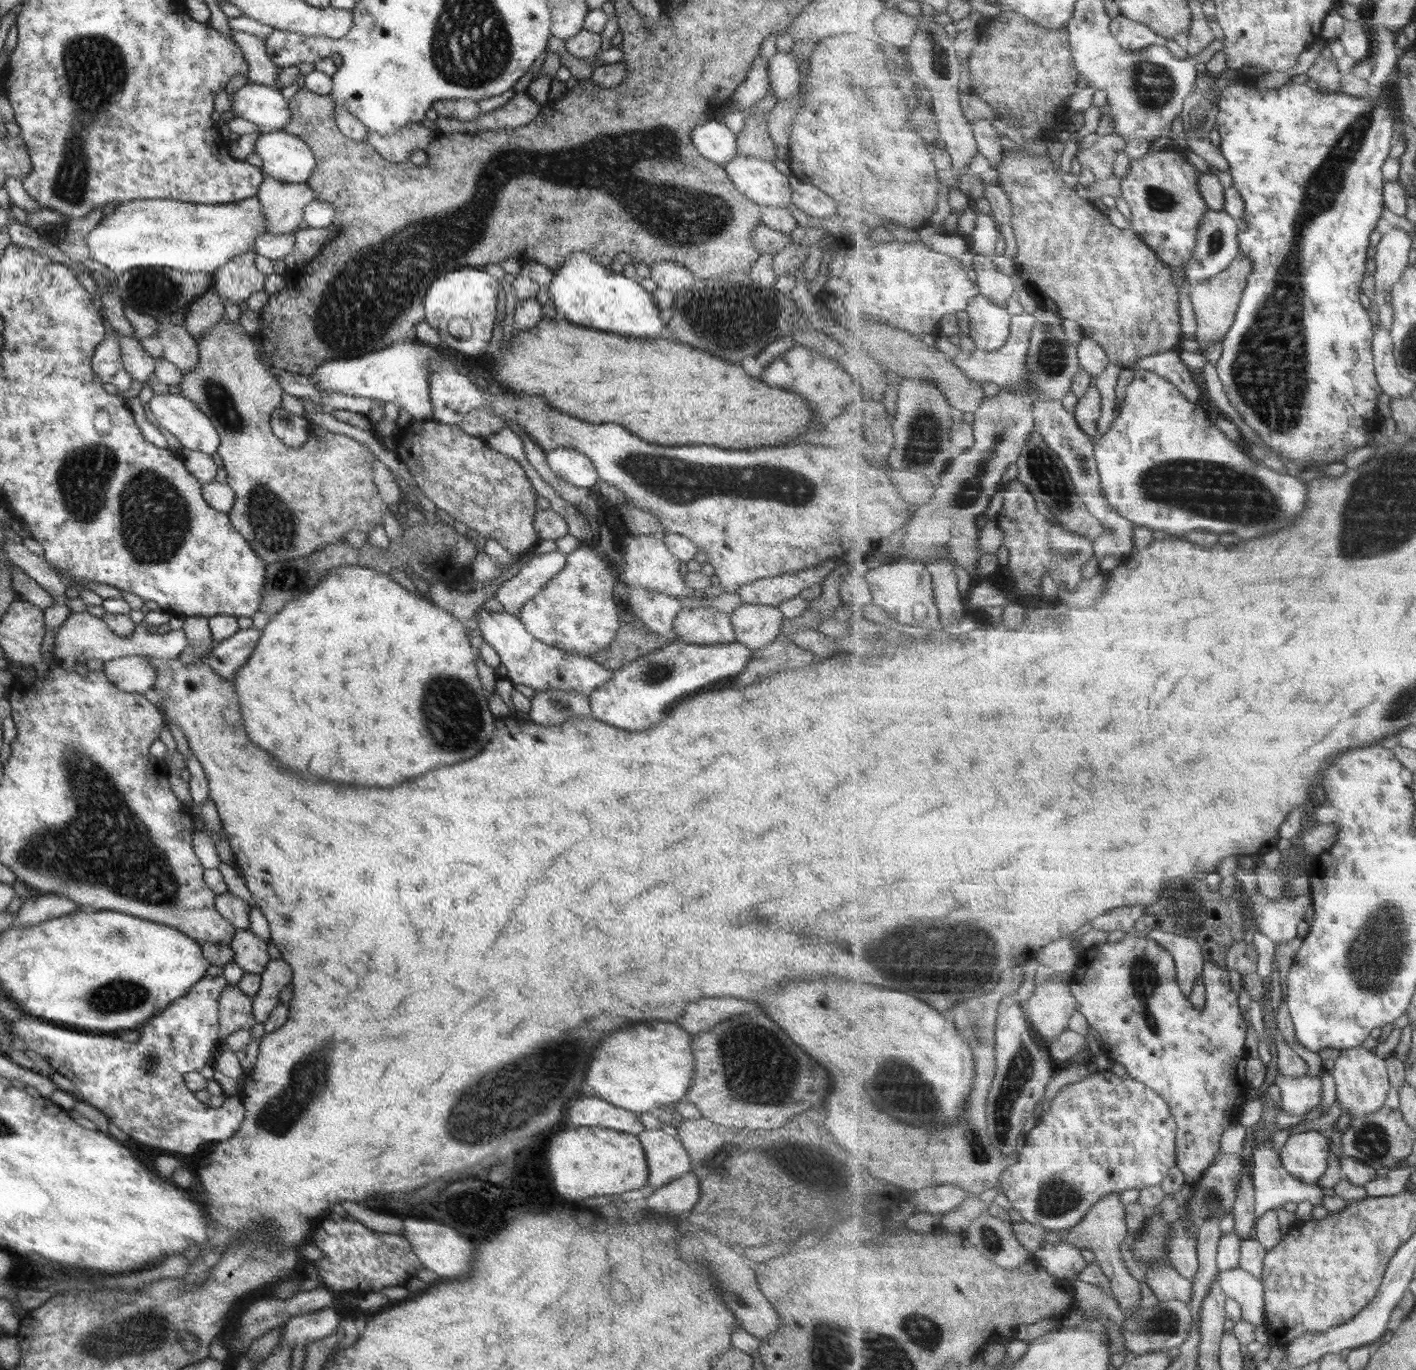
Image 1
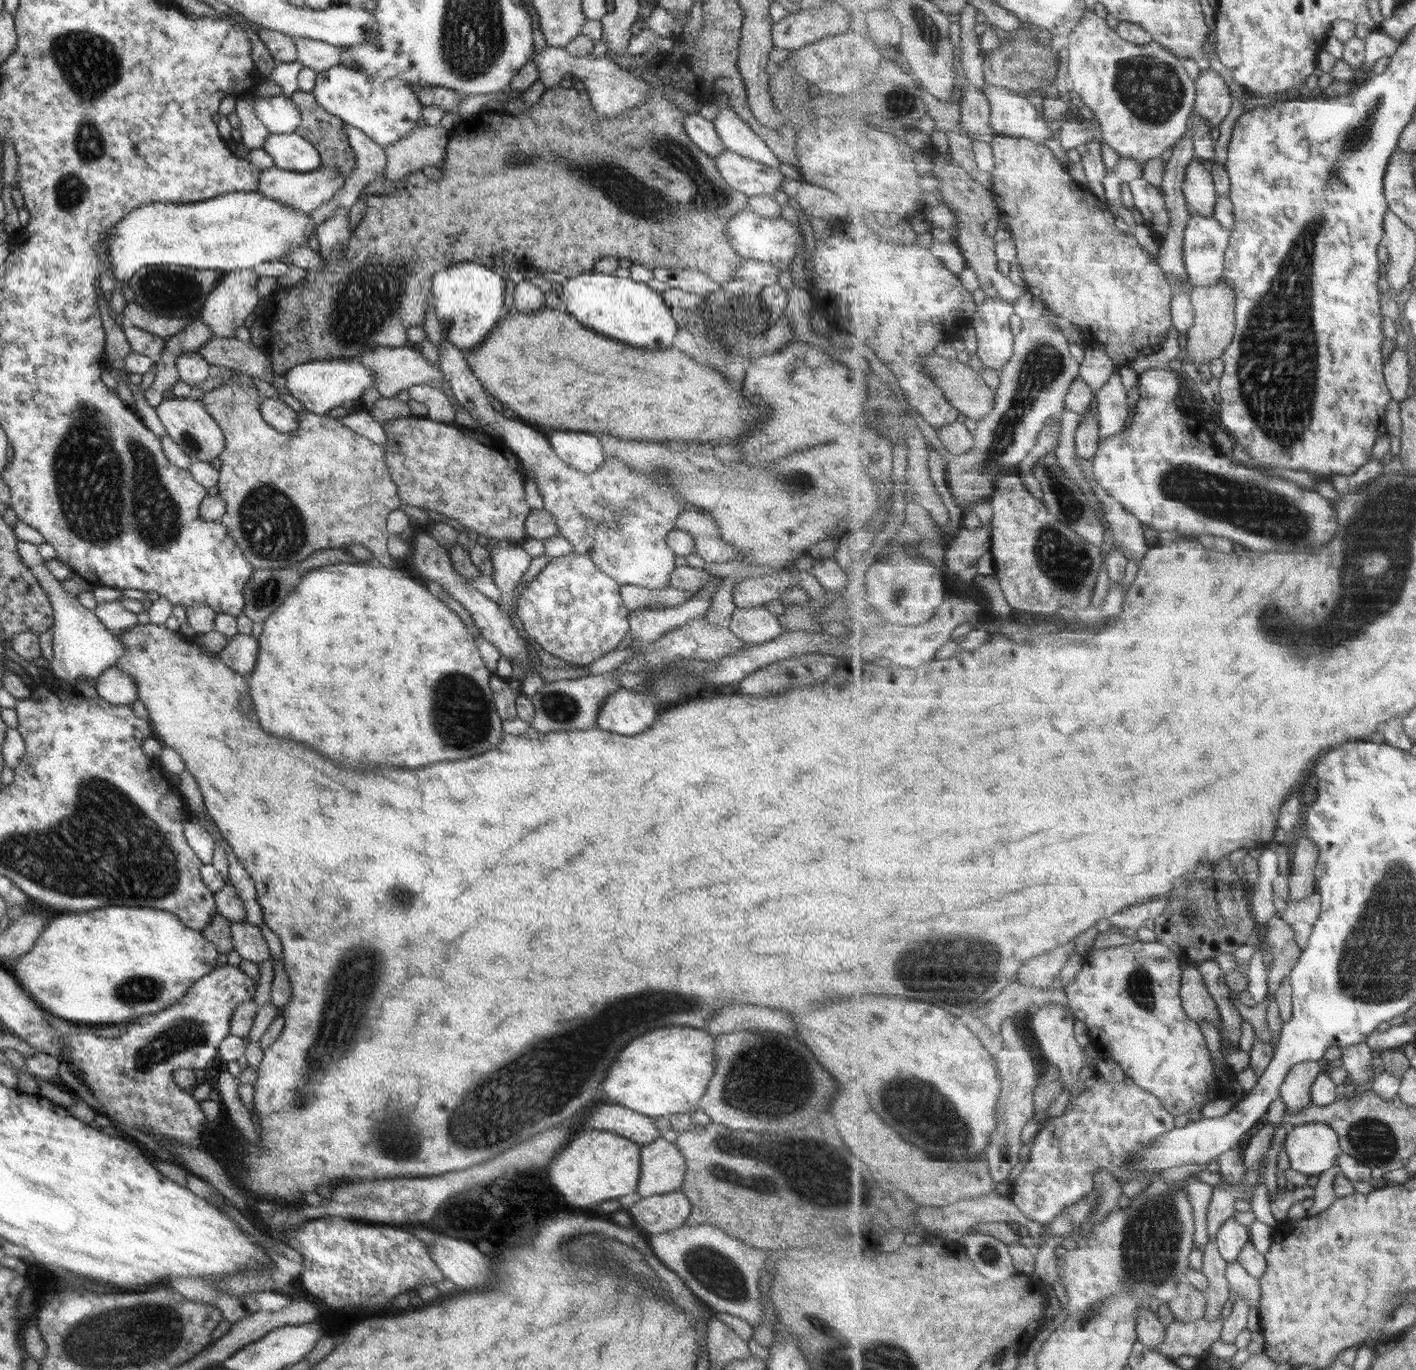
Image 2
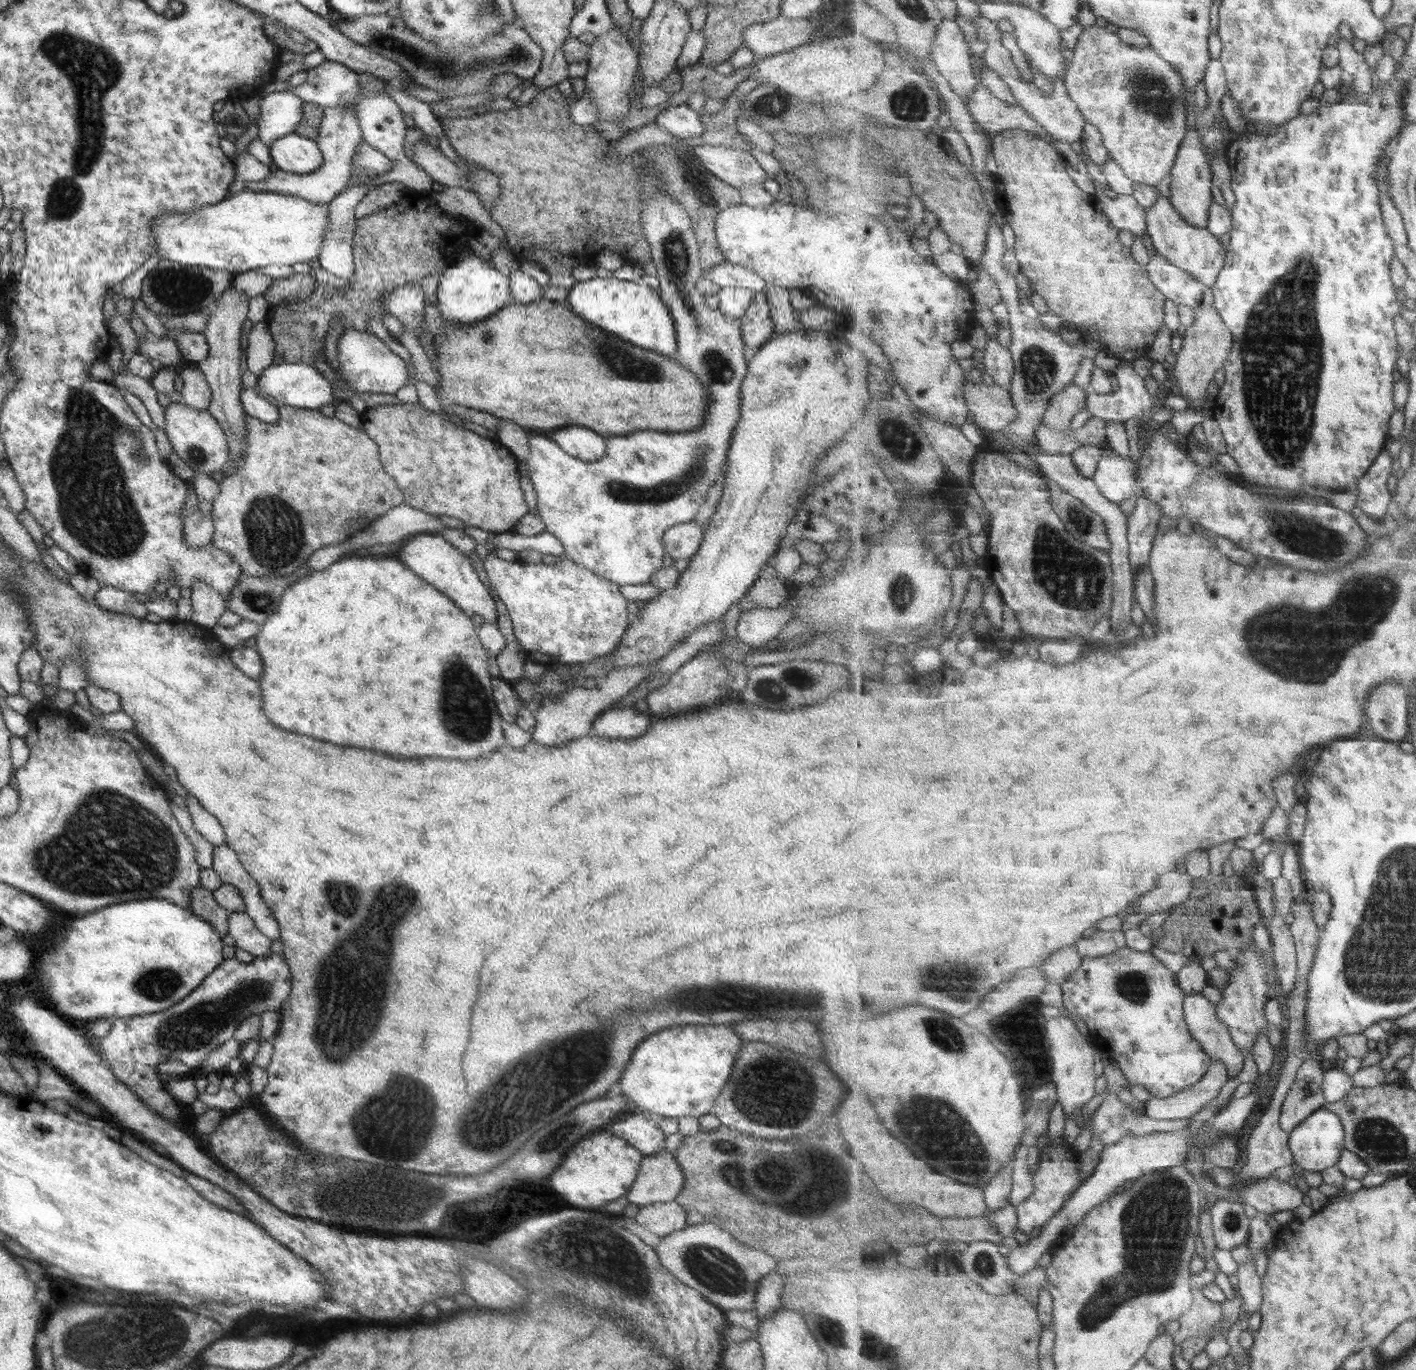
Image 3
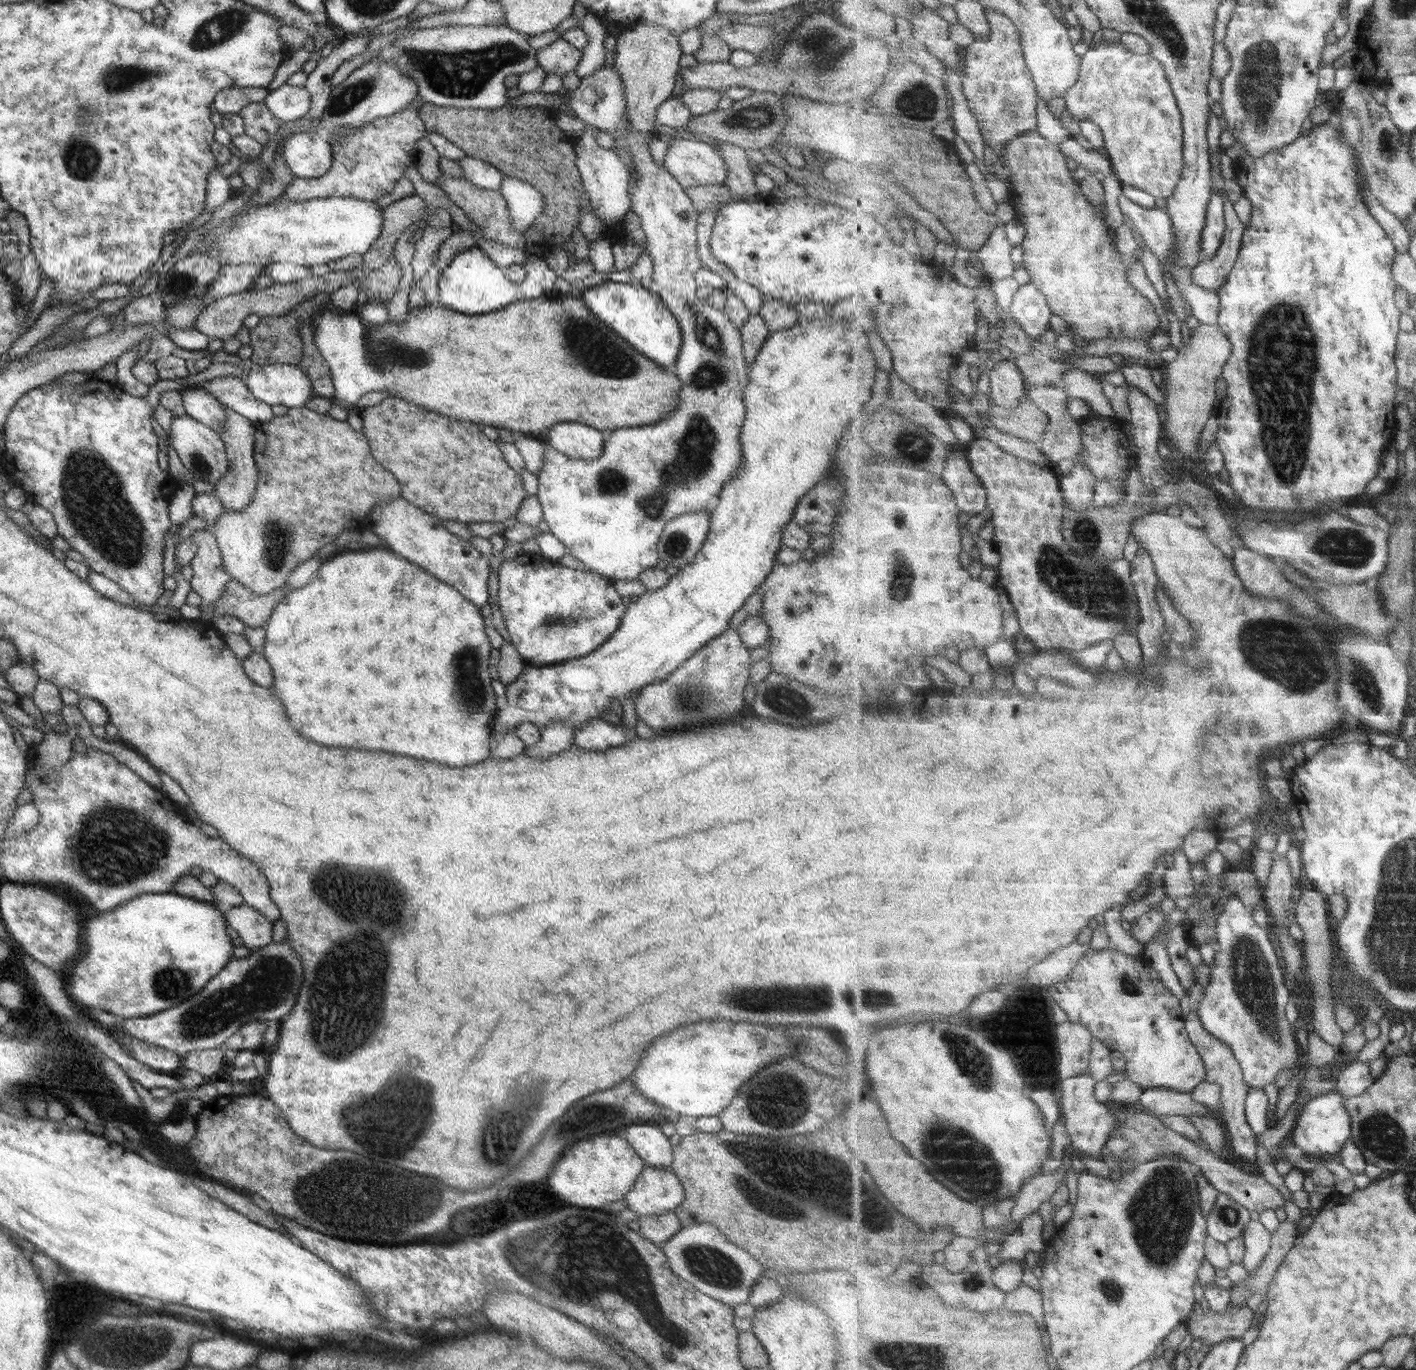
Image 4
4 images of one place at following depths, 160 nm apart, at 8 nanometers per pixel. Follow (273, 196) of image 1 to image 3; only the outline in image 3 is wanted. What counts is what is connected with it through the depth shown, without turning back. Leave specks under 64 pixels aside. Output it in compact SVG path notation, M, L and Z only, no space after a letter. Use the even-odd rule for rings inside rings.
M323 107L318 124L316 143L321 151L322 165L309 174L291 174L278 170L269 173L259 182L245 183L245 189L254 192L271 192L282 196L293 196L312 203L327 204L348 186L352 171L352 156L357 145L362 142L362 132L354 112L347 107Z

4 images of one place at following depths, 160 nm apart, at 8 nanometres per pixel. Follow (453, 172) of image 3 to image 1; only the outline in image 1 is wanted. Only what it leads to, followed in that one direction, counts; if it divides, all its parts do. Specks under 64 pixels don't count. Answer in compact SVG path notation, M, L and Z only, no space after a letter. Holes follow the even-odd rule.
M418 123L406 124L393 134L379 136L368 130L367 142L385 159L394 164L408 160L413 150L426 150L437 138L438 131L432 131Z

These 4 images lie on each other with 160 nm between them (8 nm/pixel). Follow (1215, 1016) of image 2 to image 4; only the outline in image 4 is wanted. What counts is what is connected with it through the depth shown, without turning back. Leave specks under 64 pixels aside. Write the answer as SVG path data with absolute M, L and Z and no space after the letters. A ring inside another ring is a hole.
M1193 1004L1191 1010L1187 1013L1186 1022L1187 1032L1190 1033L1190 1039L1198 1048L1199 1054L1203 1057L1207 1069L1207 1078L1209 1082L1216 1082L1221 1086L1222 1097L1220 1100L1221 1109L1218 1118L1223 1122L1228 1130L1228 1142L1233 1152L1245 1162L1254 1162L1257 1160L1257 1142L1255 1133L1251 1130L1251 1125L1246 1115L1246 1100L1250 1087L1244 1079L1242 1065L1234 1055L1233 1049L1220 1038L1213 1036L1199 1019L1199 1013L1195 1010Z

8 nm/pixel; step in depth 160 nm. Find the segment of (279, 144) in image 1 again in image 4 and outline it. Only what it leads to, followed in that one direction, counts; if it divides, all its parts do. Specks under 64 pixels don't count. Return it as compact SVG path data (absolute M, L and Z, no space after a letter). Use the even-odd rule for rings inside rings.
M315 131L290 134L282 143L280 156L295 177L320 177L332 163L330 144Z

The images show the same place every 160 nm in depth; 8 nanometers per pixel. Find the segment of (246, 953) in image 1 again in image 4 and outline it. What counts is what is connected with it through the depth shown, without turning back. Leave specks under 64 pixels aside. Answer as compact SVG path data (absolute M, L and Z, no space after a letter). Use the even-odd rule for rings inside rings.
M247 904L229 908L224 920L237 933L243 946L251 951L272 942L272 922Z

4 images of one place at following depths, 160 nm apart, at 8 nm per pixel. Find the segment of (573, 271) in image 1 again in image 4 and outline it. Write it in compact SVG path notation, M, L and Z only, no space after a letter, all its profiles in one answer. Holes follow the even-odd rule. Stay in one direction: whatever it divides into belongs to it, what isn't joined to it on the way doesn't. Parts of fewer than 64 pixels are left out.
M595 281L584 288L579 296L587 308L613 332L627 341L641 355L646 356L663 369L671 370L682 343L677 319L667 310L661 299L640 284L613 281Z

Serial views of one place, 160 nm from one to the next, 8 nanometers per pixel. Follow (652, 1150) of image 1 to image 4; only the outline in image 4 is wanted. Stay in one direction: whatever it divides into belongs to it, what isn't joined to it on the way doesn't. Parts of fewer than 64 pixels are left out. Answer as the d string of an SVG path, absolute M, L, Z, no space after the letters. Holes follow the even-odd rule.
M645 1165L629 1192L624 1194L626 1208L638 1216L674 1212L684 1192L681 1183L668 1168Z

